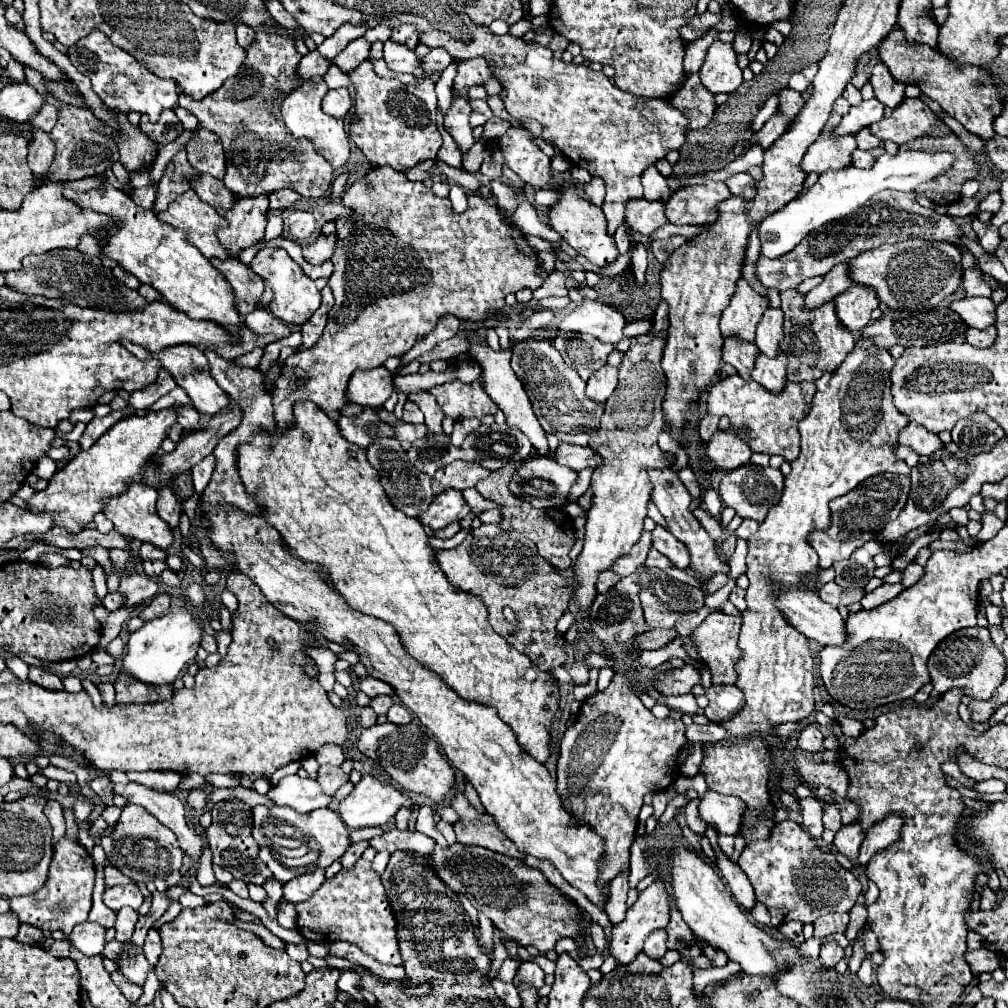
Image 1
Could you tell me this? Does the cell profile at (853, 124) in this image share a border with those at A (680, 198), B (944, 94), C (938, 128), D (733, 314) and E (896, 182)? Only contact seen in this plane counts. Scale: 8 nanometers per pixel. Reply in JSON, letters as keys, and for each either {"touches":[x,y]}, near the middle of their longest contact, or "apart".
{"A":"apart","B":"apart","C":{"touches":[875,122]},"D":"apart","E":"apart"}

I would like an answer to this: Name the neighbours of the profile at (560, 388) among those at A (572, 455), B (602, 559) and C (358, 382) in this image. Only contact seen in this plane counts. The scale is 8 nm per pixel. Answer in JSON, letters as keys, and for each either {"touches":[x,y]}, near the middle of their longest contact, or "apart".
{"A":{"touches":[573,444]},"B":{"touches":[597,427]},"C":"apart"}

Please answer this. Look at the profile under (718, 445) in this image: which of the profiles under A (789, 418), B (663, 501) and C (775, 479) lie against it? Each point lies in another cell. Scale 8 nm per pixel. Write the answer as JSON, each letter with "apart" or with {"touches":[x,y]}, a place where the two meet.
{"A":{"touches":[742,439]},"B":"apart","C":{"touches":[737,468]}}

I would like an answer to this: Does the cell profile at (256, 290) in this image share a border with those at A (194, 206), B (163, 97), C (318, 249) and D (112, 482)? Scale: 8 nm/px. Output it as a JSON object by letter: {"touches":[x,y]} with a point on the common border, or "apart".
{"A":{"touches":[218,259]},"B":"apart","C":"apart","D":"apart"}

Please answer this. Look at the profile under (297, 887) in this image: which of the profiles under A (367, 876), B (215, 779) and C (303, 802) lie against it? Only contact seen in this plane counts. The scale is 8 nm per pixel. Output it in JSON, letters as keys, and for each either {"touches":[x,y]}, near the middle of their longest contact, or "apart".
{"A":{"touches":[312,894]},"B":"apart","C":"apart"}

